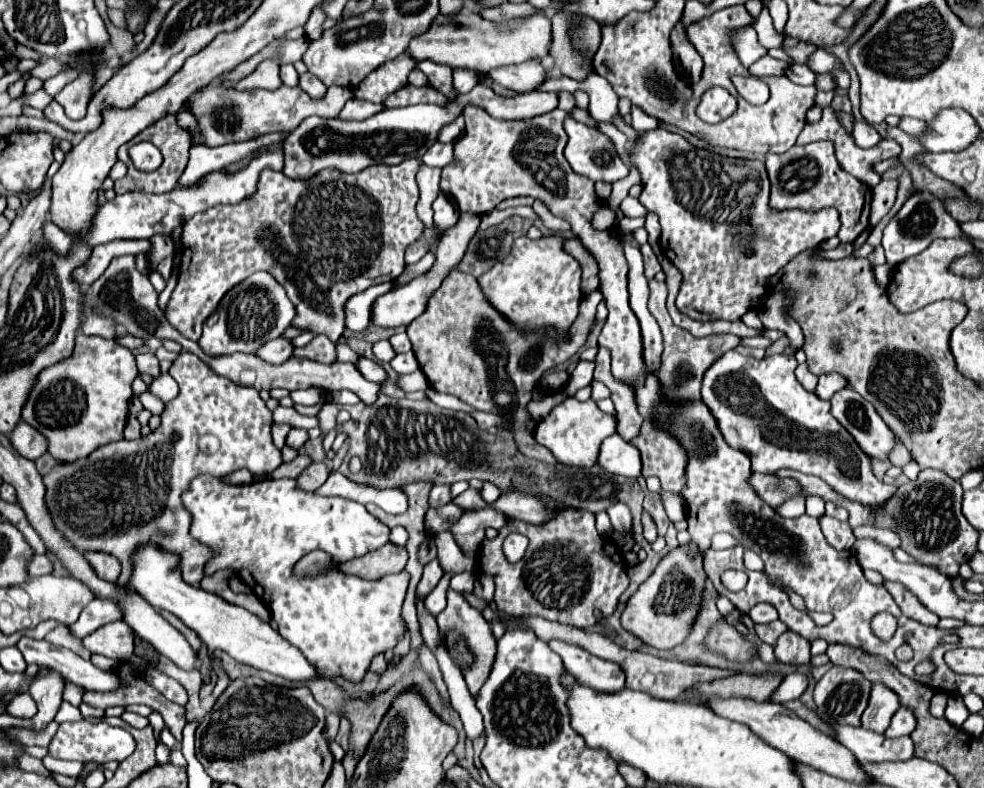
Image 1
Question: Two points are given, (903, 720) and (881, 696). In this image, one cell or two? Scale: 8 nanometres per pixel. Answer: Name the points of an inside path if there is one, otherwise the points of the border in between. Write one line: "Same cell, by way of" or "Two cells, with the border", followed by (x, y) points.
Two cells, with the border (884, 734), (884, 731), (886, 731), (886, 729), (888, 729), (888, 727), (891, 725), (892, 717), (896, 714), (896, 711), (900, 710), (901, 706)

